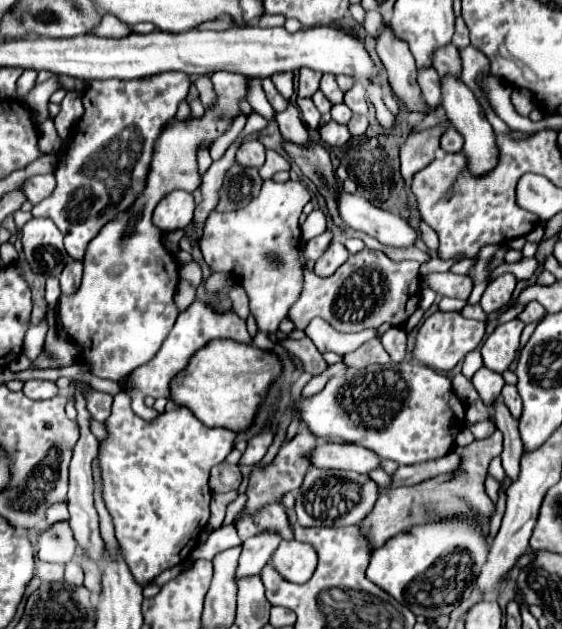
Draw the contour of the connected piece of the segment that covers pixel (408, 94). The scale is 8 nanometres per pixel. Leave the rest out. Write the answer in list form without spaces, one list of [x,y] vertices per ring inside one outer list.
[[[384,21],[384,27],[380,29],[376,37],[376,53],[384,67],[388,69],[388,81],[400,99],[400,103],[406,107],[408,113],[424,113],[426,103],[422,99],[420,87],[416,83],[416,63],[410,55],[410,49],[406,47],[404,39],[398,39],[394,35],[390,21]]]

